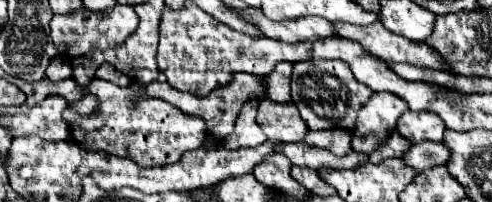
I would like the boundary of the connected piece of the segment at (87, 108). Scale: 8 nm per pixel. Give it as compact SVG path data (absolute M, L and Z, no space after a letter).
M88 93L82 99L70 103L70 109L74 109L74 113L78 113L78 115L92 115L98 109L98 97Z

